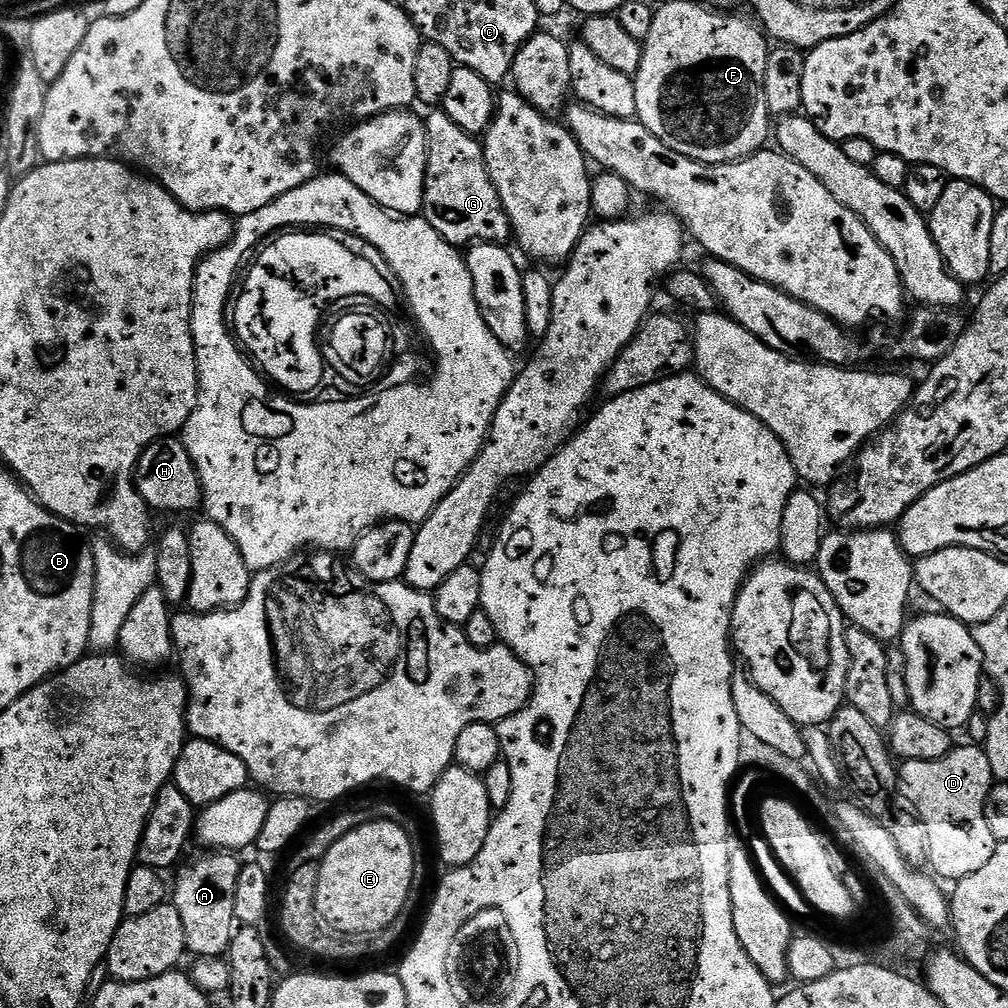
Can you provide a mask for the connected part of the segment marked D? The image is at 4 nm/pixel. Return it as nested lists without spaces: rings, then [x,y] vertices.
[[[971,742],[965,745],[965,748],[953,747],[952,751],[934,762],[905,760],[898,768],[900,791],[919,816],[920,821],[924,823],[924,829],[928,835],[927,867],[944,882],[946,880],[958,882],[982,870],[982,866],[986,866],[986,862],[994,858],[994,850],[998,843],[994,834],[990,834],[990,826],[986,826],[986,814],[984,813],[986,798],[994,783],[990,770],[990,758],[983,747]]]

